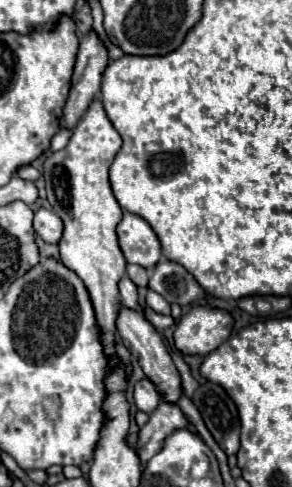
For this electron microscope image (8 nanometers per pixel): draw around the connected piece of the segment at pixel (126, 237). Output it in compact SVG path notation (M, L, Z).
M124 212L124 218L118 224L116 232L126 262L144 266L148 270L158 264L162 256L162 246L156 232L144 218Z

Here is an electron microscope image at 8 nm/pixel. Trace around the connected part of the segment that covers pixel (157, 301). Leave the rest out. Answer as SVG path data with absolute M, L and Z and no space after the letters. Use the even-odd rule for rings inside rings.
M148 290L146 302L148 302L148 306L150 306L154 312L158 312L158 314L168 314L168 312L170 312L170 304L168 304L160 294L156 294L154 290Z

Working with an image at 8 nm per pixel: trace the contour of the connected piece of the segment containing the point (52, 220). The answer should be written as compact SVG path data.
M40 208L36 214L34 214L34 230L36 234L48 242L48 244L58 244L60 236L62 236L62 220L58 218L56 212L50 212L50 210L44 210Z

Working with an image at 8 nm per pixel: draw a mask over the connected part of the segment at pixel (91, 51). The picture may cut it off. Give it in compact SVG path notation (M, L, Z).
M90 30L80 40L80 50L76 56L74 76L70 96L64 106L62 126L74 128L76 122L86 114L90 102L98 96L102 86L102 74L110 64L108 48L96 30Z

